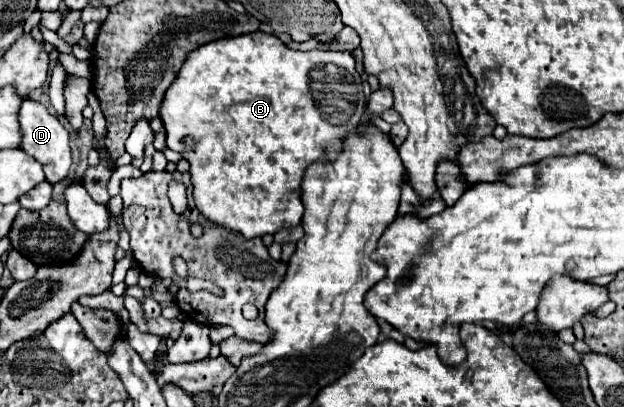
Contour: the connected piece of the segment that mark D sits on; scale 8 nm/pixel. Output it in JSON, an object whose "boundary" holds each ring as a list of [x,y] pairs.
{"boundary":[[[25,99],[19,109],[19,125],[21,125],[21,149],[43,165],[47,181],[57,183],[65,179],[71,167],[71,153],[69,153],[69,133],[59,123],[59,119],[51,115],[41,101]]]}

